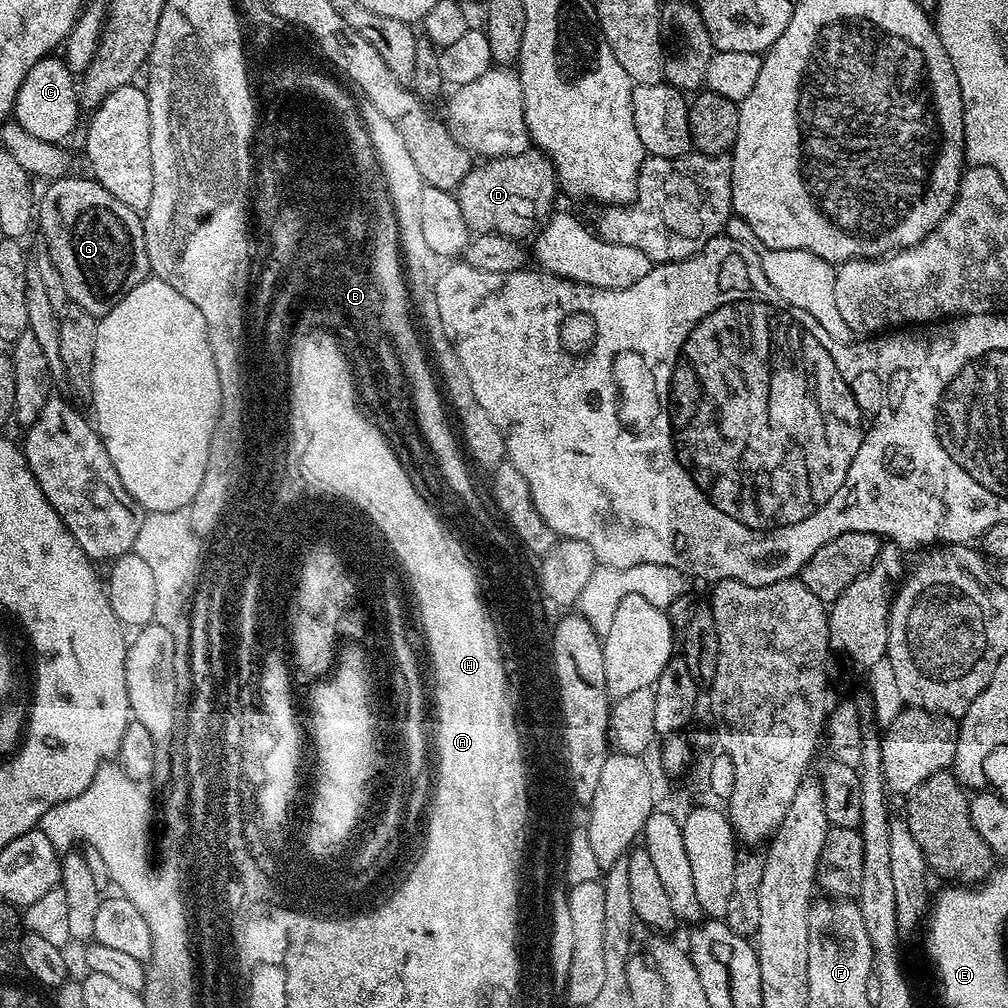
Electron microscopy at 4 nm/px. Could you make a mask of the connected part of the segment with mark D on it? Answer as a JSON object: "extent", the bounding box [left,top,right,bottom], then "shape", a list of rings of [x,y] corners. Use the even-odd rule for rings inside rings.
{"extent":[454,150,558,237],"shape":[[[529,150],[519,156],[492,158],[473,167],[454,195],[473,233],[531,237],[548,220],[554,208],[552,203],[558,197],[556,165],[539,150]]]}

